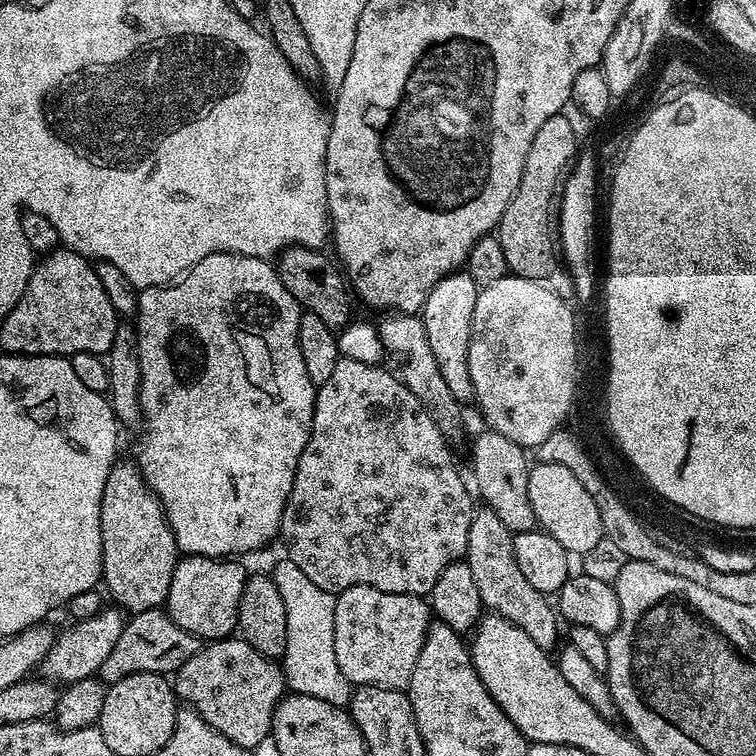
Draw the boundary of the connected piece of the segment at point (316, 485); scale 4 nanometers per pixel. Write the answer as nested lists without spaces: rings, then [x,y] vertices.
[[[341,356],[330,373],[330,379],[317,387],[312,429],[306,446],[302,450],[302,458],[298,458],[294,486],[290,490],[290,498],[282,514],[279,535],[282,540],[284,536],[284,544],[288,547],[287,559],[292,560],[294,566],[298,566],[298,570],[302,570],[306,578],[310,578],[310,582],[322,586],[322,590],[333,594],[339,594],[355,584],[365,584],[390,594],[414,594],[427,597],[434,590],[434,582],[438,582],[442,570],[446,570],[446,566],[450,566],[456,560],[464,560],[468,555],[470,522],[474,511],[473,493],[466,480],[464,485],[464,480],[460,477],[455,462],[452,461],[452,452],[448,448],[451,448],[449,441],[445,440],[438,426],[434,426],[434,418],[426,414],[422,402],[418,402],[418,398],[410,394],[410,390],[395,371],[387,372],[380,364],[367,364],[358,362],[354,358]]]

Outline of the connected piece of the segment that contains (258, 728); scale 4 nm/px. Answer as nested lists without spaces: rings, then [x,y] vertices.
[[[225,638],[205,643],[190,662],[175,672],[174,691],[187,707],[193,708],[207,724],[214,726],[218,734],[230,738],[238,746],[255,750],[258,742],[269,739],[274,710],[286,695],[286,681],[283,667],[277,661],[258,654],[258,650],[242,638]]]

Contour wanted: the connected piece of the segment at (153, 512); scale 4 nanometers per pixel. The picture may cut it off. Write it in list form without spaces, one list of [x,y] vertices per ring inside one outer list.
[[[117,459],[102,490],[102,584],[107,595],[111,599],[113,596],[117,600],[113,601],[121,609],[135,614],[159,608],[167,601],[178,549],[160,499],[140,475],[139,467],[131,459],[128,460]]]

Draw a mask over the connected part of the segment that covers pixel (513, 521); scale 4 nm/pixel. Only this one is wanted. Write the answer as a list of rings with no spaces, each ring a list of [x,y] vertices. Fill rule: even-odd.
[[[484,430],[484,433],[481,434],[480,437],[477,438],[476,441],[472,444],[472,480],[471,483],[474,485],[476,483],[475,491],[478,493],[480,491],[480,496],[483,503],[489,508],[490,510],[494,510],[494,514],[498,514],[499,520],[502,522],[502,526],[506,526],[512,531],[514,534],[518,532],[531,532],[533,529],[537,527],[536,519],[534,518],[534,506],[530,506],[530,494],[528,493],[528,470],[530,467],[530,460],[527,460],[526,457],[526,449],[522,446],[518,446],[514,442],[510,442],[510,438],[506,438],[506,434],[498,434],[497,432],[491,430]]]

